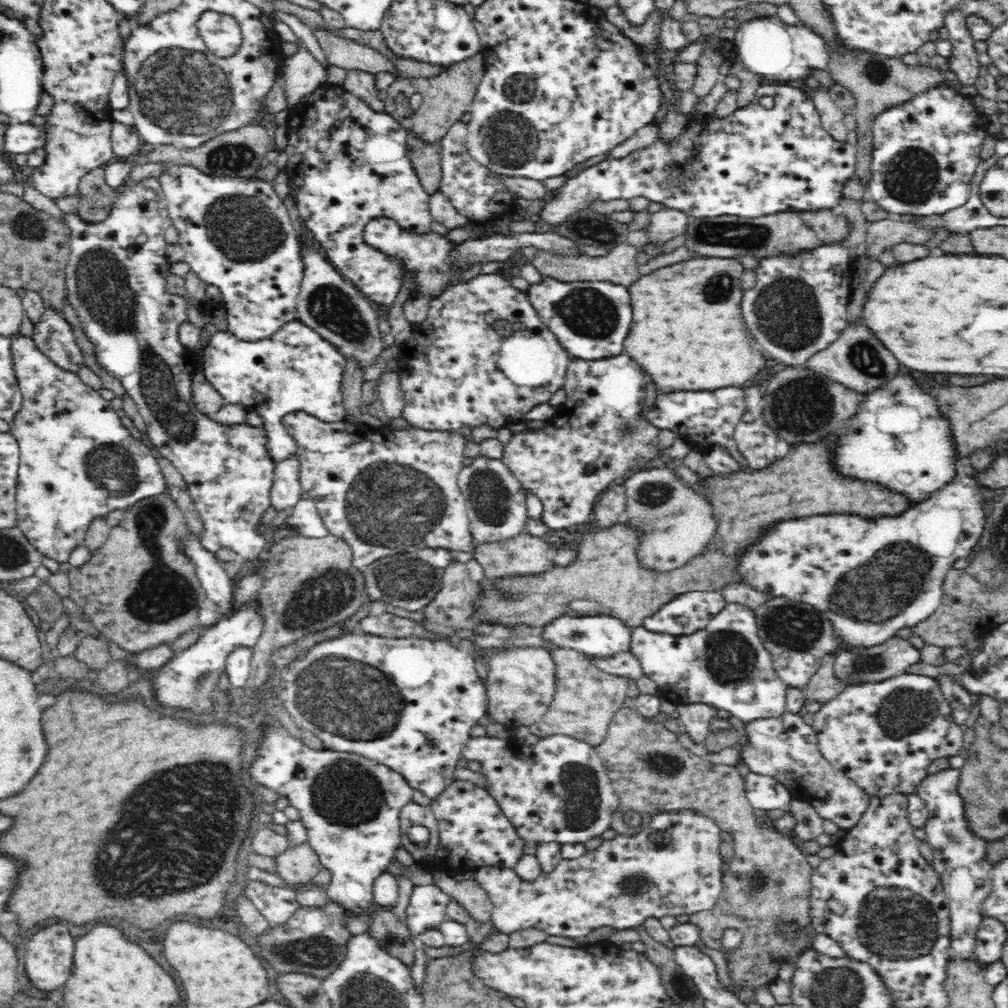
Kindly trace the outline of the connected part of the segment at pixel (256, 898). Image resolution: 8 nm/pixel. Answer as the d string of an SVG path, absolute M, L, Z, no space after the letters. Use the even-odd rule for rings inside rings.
M247 881L246 898L256 905L274 926L285 925L298 910L302 909L292 888L276 888L265 882Z

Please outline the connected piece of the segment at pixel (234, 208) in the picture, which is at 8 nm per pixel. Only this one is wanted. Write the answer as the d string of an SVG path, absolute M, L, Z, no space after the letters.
M167 164L160 172L157 180L161 184L165 201L168 205L168 212L171 216L173 225L178 230L178 245L184 250L184 260L190 265L191 270L208 285L216 286L220 290L221 306L225 307L226 320L228 321L227 330L230 331L238 340L242 342L256 342L258 340L266 340L276 334L286 326L294 322L298 318L297 296L300 290L303 266L301 261L301 251L298 245L297 234L292 226L290 214L284 205L284 201L278 197L274 191L274 187L264 179L232 179L224 177L212 177L196 170L190 166L179 166Z

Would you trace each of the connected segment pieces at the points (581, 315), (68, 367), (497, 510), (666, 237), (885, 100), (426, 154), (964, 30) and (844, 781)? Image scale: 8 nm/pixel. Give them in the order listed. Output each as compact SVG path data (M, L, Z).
M541 273L540 282L530 284L524 293L528 304L572 359L602 360L614 358L622 352L622 340L626 338L632 322L627 287L609 282L561 281L548 273Z
M48 307L32 326L35 347L61 371L80 374L86 366L84 352L76 342L72 325L62 310Z
M481 454L474 457L470 465L461 469L458 484L467 497L471 531L478 541L493 541L524 531L527 515L525 488L502 459Z
M665 207L650 216L650 242L669 242L686 233L692 216L678 208Z
M850 54L850 56L836 55L830 64L832 78L840 85L847 87L856 98L856 108L852 114L856 117L856 133L858 134L858 163L856 177L869 177L870 160L872 160L872 136L873 121L876 114L884 112L893 105L902 104L911 100L918 93L927 91L929 88L943 80L942 74L937 69L926 66L908 66L901 60L885 59L876 54Z
M406 129L407 146L410 149L411 162L424 189L430 194L438 192L441 183L440 141L427 142L414 130Z
M960 8L948 11L945 15L945 27L949 32L952 53L946 57L947 70L958 76L961 84L973 85L982 72L982 64L976 52L976 39L968 29L967 15Z
M785 714L781 718L762 720L746 726L746 735L750 744L742 747L740 761L743 761L749 771L774 777L784 783L794 801L810 803L812 808L823 818L832 820L841 830L850 830L860 824L860 819L869 806L870 796L855 780L849 779L843 771L839 771L824 757L820 751L817 733L812 726L804 723L802 715Z

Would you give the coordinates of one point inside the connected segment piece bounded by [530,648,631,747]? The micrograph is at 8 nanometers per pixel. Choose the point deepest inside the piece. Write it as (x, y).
(588, 697)

